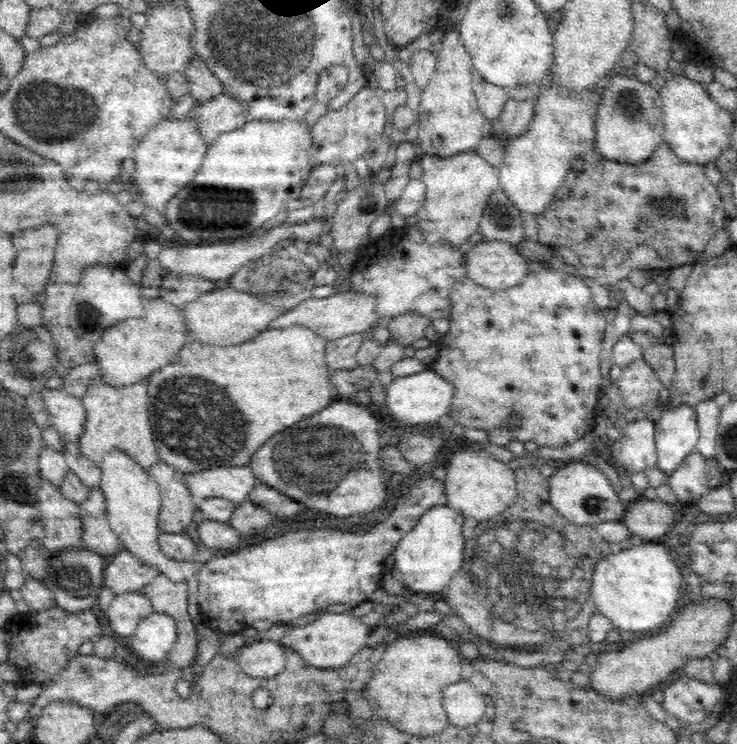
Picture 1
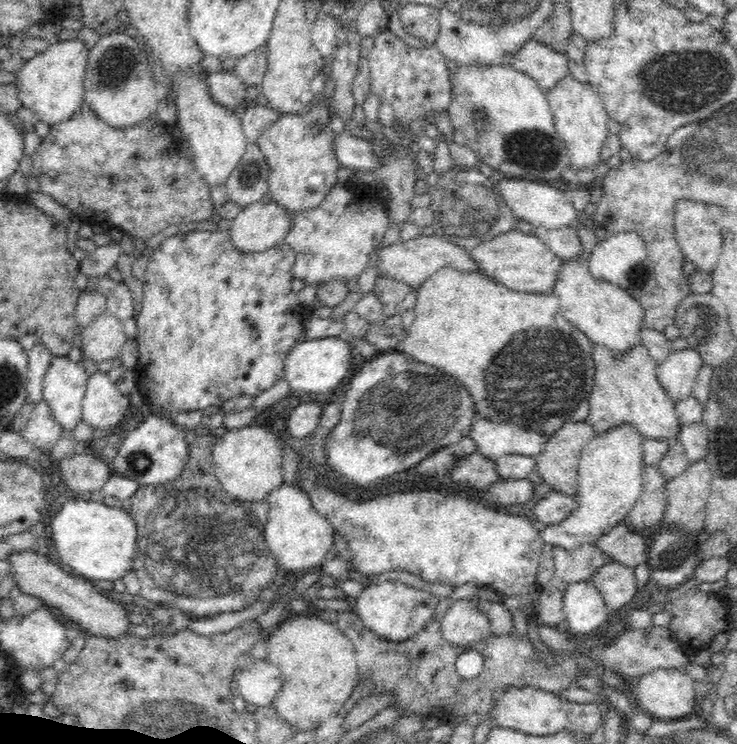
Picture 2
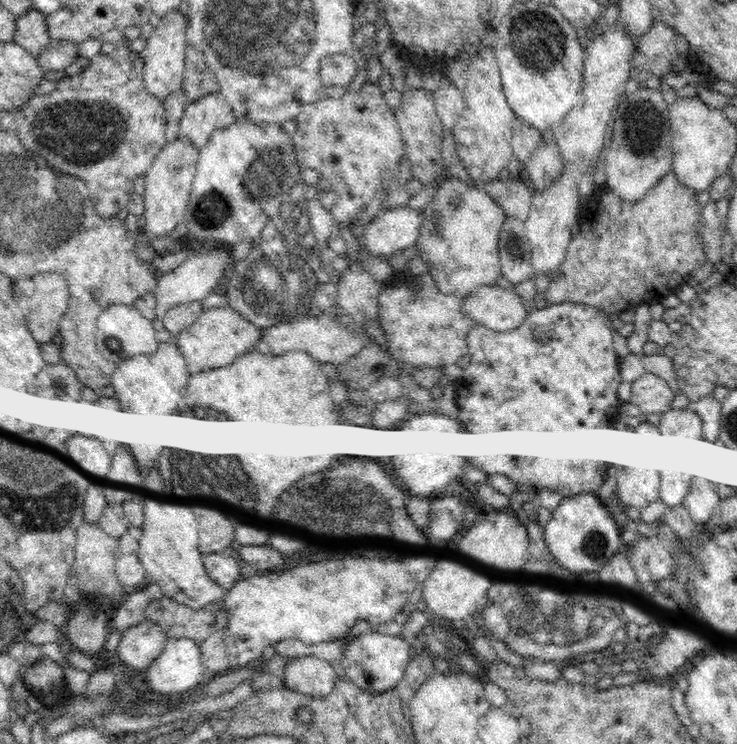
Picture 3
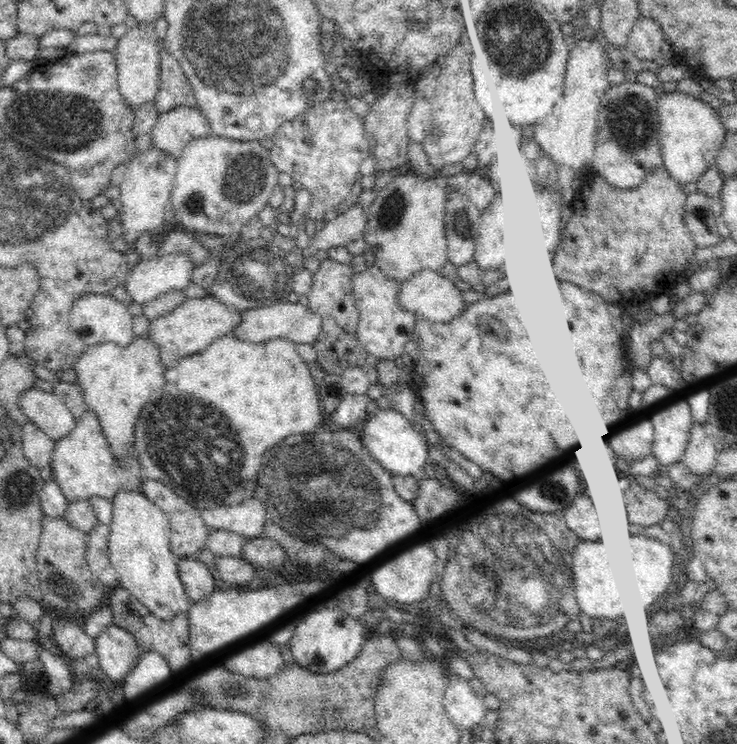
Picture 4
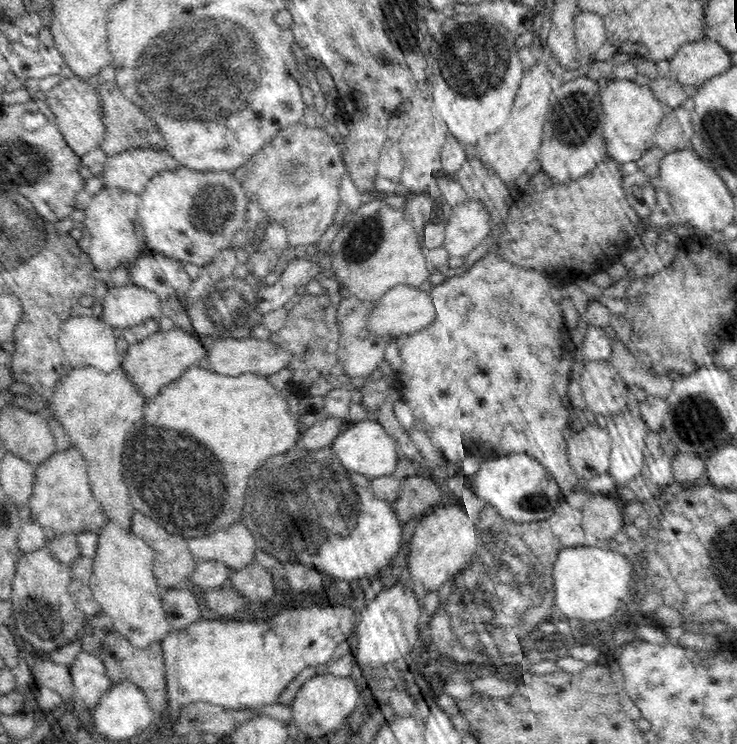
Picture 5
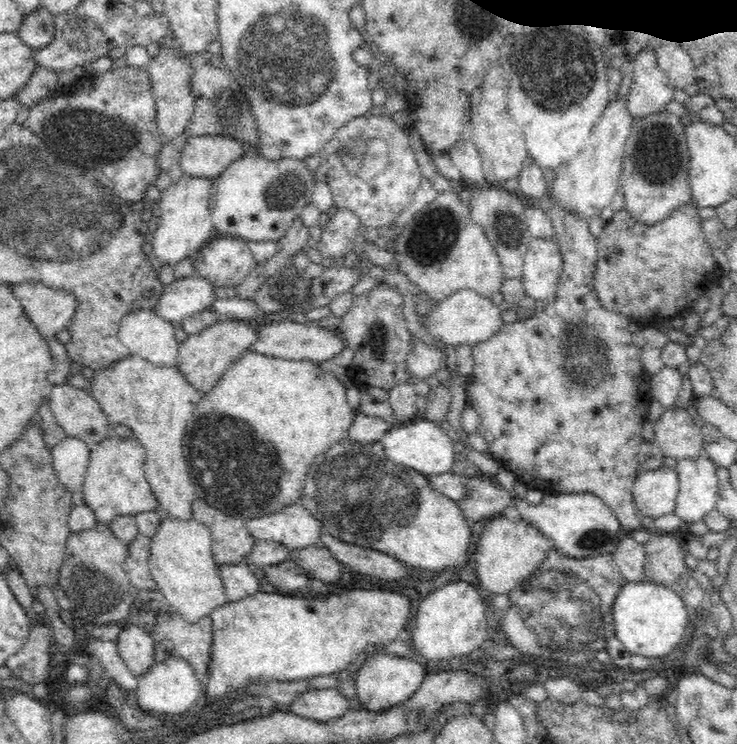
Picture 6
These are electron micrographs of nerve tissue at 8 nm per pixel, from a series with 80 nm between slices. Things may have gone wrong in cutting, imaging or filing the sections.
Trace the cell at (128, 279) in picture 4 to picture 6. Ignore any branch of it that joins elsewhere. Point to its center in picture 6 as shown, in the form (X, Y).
(183, 297)

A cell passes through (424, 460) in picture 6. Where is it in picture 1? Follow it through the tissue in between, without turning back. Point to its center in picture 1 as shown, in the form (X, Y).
(418, 398)

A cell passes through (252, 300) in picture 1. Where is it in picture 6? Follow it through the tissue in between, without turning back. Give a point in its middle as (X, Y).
(203, 358)

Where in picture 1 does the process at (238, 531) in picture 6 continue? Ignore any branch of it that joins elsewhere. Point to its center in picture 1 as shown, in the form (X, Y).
(176, 507)

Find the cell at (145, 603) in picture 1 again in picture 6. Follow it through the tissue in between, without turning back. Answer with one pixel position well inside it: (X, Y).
(136, 649)

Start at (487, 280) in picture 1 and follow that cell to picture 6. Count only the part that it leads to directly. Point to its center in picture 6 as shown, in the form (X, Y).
(465, 317)

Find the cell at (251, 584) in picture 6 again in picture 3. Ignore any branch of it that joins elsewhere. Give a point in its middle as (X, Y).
(225, 571)

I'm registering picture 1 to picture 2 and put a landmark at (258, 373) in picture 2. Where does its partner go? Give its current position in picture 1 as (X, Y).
(474, 405)

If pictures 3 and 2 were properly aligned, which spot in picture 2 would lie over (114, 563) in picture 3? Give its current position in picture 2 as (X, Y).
(663, 509)

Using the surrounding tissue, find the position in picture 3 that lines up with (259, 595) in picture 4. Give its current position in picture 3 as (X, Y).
(293, 580)

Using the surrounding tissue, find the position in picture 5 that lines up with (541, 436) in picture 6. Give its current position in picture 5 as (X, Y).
(471, 398)

